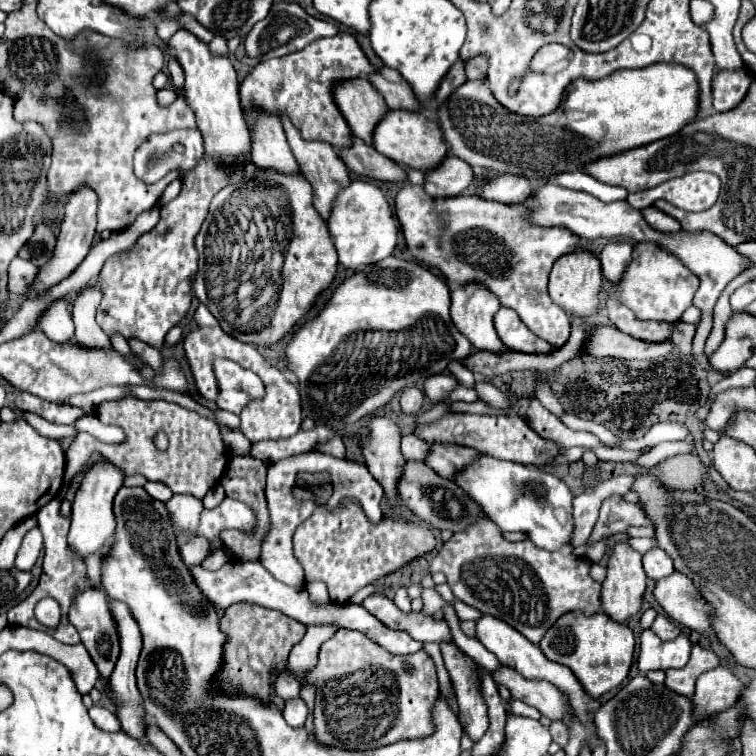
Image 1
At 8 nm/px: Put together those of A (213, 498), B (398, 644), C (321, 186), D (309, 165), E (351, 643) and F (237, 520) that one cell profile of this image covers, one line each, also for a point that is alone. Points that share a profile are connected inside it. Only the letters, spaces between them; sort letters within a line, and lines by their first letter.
A
B
C D
E
F

